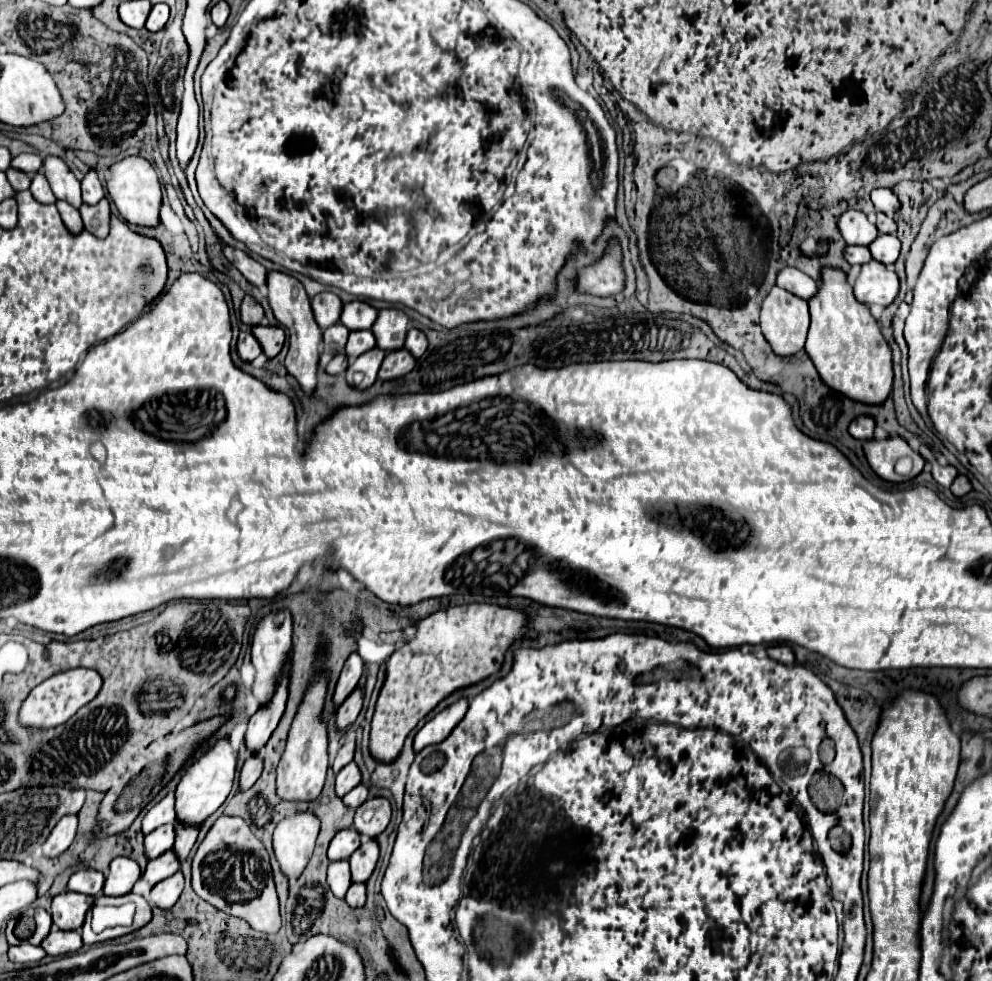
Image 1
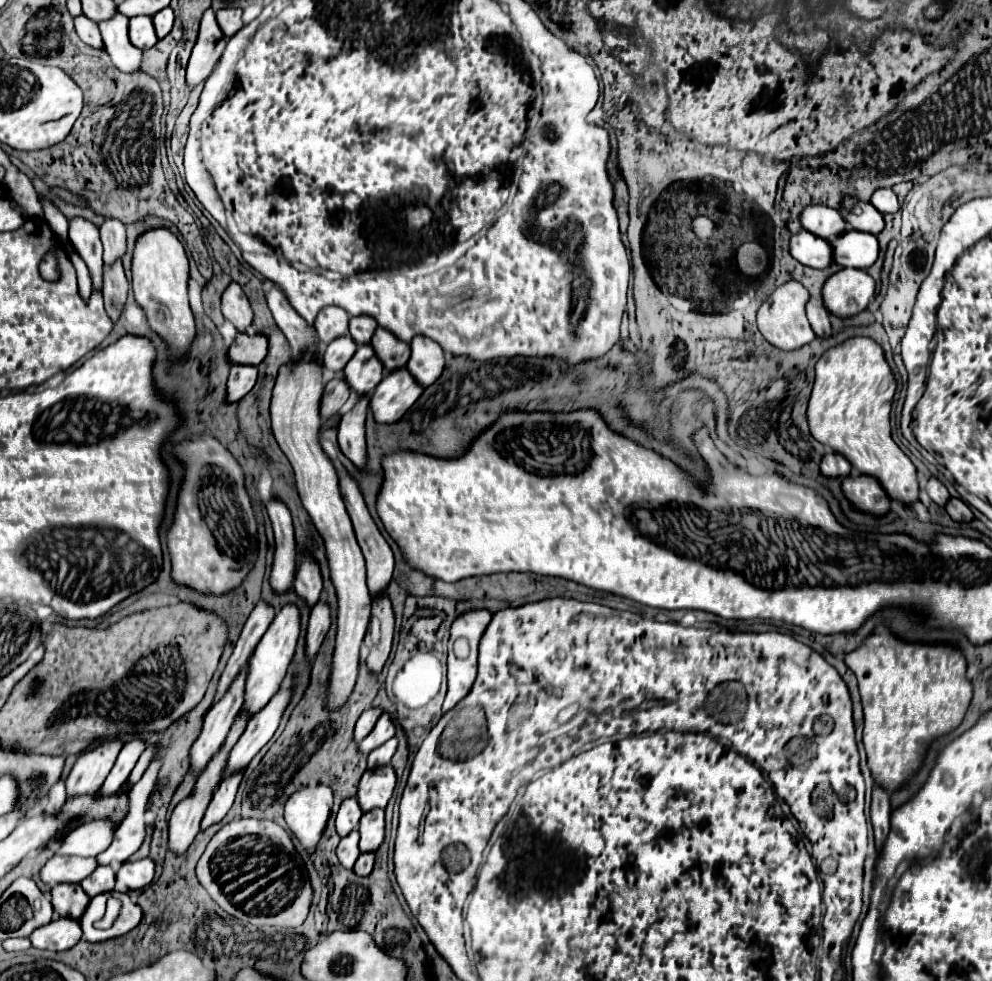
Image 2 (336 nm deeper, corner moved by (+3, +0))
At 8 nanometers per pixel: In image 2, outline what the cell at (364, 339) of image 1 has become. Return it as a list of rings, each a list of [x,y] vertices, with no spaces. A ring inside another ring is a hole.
[[[362,345],[348,361],[346,369],[342,371],[342,377],[354,393],[364,395],[364,393],[370,393],[378,385],[378,381],[382,381],[384,369],[378,357],[370,353],[370,345]]]

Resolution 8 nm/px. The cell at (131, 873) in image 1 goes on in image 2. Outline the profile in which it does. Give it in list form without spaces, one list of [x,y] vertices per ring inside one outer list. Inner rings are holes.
[[[152,857],[138,859],[138,861],[126,861],[118,869],[118,881],[116,881],[116,891],[130,891],[130,889],[142,889],[150,885],[156,873],[156,863]]]

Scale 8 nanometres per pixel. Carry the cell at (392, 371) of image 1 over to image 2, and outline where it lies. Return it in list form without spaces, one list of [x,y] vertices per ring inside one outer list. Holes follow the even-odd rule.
[[[406,367],[388,373],[378,387],[372,391],[370,409],[378,423],[396,423],[404,413],[418,401],[422,387],[416,385],[414,377]]]

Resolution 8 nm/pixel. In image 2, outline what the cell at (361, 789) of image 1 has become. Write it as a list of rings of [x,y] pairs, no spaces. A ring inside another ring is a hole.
[[[392,737],[392,739],[388,739],[386,743],[378,745],[374,751],[370,751],[370,755],[368,755],[368,769],[390,763],[392,755],[396,753],[396,747],[398,747],[398,739]]]

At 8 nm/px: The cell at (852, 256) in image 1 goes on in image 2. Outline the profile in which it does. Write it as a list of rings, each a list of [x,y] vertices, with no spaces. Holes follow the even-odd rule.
[[[800,229],[790,237],[790,255],[802,265],[824,269],[830,265],[830,245],[828,241]]]

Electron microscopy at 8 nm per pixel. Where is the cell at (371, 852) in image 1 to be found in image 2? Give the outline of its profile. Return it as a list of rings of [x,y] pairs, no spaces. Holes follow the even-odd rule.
[[[370,809],[360,819],[360,849],[362,853],[376,851],[384,839],[384,809]]]

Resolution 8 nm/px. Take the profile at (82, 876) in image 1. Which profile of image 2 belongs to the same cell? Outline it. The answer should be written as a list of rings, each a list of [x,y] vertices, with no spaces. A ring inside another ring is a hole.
[[[98,867],[90,877],[86,877],[86,881],[80,883],[82,889],[90,895],[90,897],[96,897],[100,893],[106,893],[106,891],[114,891],[114,885],[116,885],[116,873],[110,869],[110,867]]]

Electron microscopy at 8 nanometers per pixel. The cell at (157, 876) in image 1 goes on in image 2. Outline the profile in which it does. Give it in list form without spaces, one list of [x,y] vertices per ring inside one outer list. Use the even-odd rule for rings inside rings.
[[[246,767],[238,769],[236,773],[228,775],[220,781],[220,785],[218,785],[208,809],[206,809],[206,817],[202,819],[202,829],[206,829],[206,827],[210,827],[210,825],[224,819],[224,815],[230,811],[230,807],[236,799],[236,791],[240,787],[240,781],[242,781],[244,773],[246,773]]]

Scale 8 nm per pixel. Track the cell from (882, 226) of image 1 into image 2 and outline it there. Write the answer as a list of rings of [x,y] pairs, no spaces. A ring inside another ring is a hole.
[[[862,201],[862,213],[860,215],[850,215],[846,213],[844,219],[846,219],[846,225],[850,225],[852,229],[856,231],[866,231],[866,233],[872,233],[872,235],[878,235],[882,229],[884,229],[884,217],[880,215],[880,211],[876,207],[872,207],[870,203]]]

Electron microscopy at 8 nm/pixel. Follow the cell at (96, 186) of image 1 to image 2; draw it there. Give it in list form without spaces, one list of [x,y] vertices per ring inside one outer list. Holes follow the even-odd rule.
[[[106,219],[100,227],[100,237],[104,245],[104,263],[114,265],[126,253],[126,227],[120,221]]]

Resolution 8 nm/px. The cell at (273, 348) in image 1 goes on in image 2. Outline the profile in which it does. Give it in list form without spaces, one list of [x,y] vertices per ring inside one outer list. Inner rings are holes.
[[[238,333],[234,343],[228,349],[228,359],[232,365],[260,365],[262,357],[266,357],[268,341],[262,335],[246,335]]]

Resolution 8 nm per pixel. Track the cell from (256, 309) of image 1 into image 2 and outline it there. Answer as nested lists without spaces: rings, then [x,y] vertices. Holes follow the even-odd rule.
[[[230,283],[222,295],[222,315],[236,325],[238,331],[244,331],[252,323],[252,307],[238,283]]]

